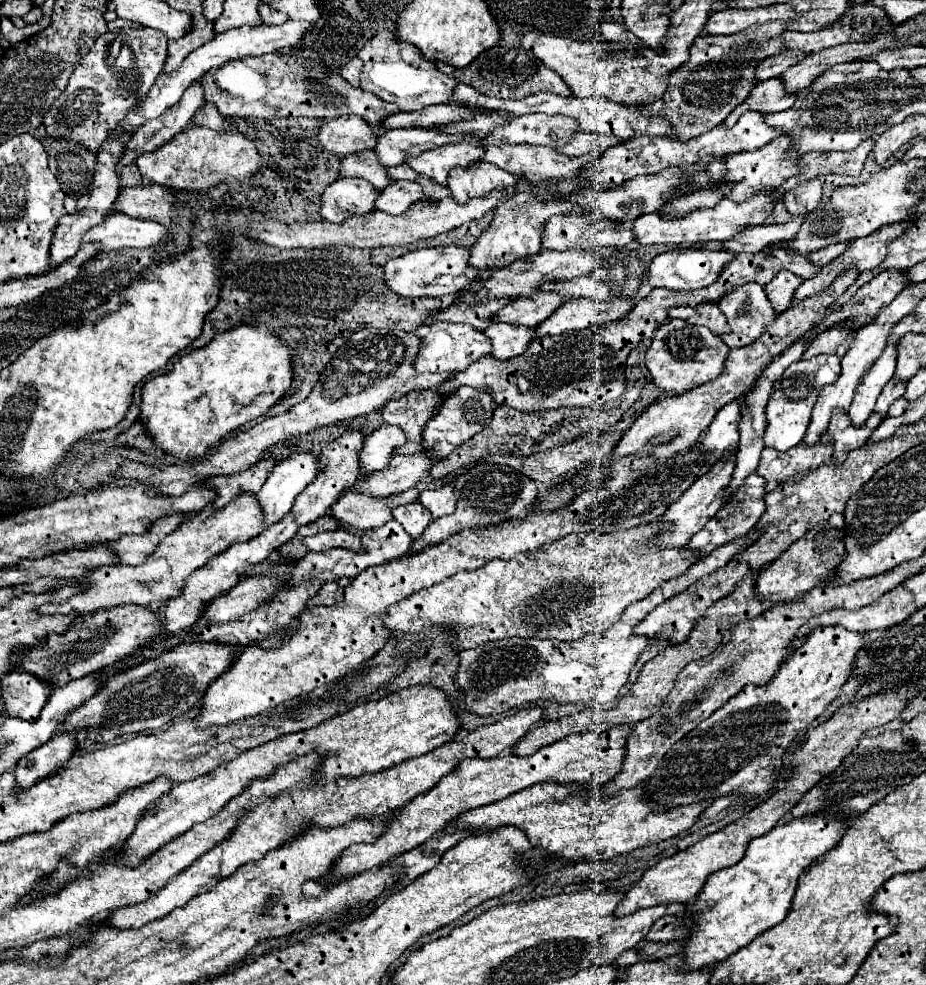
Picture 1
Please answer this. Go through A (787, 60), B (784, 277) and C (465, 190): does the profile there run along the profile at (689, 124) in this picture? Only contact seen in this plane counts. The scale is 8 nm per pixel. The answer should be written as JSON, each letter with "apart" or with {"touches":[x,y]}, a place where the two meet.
{"A":{"touches":[763,61]},"B":"apart","C":"apart"}

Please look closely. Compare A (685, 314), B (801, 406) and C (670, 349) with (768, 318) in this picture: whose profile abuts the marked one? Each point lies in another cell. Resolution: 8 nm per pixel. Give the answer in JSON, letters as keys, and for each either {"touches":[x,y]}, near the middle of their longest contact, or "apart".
{"A":{"touches":[726,320]},"B":"apart","C":{"touches":[724,343]}}

